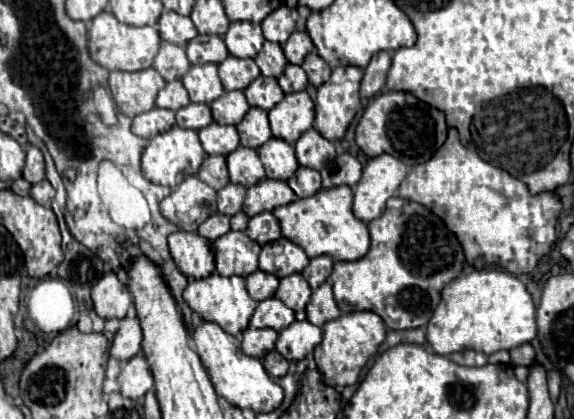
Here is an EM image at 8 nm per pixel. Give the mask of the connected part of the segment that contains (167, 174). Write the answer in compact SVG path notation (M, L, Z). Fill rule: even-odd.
M174 125L170 131L160 133L154 139L150 139L150 143L146 145L146 149L142 153L142 175L156 185L176 187L184 181L186 175L196 175L198 173L204 157L206 157L206 153L200 145L198 133Z

